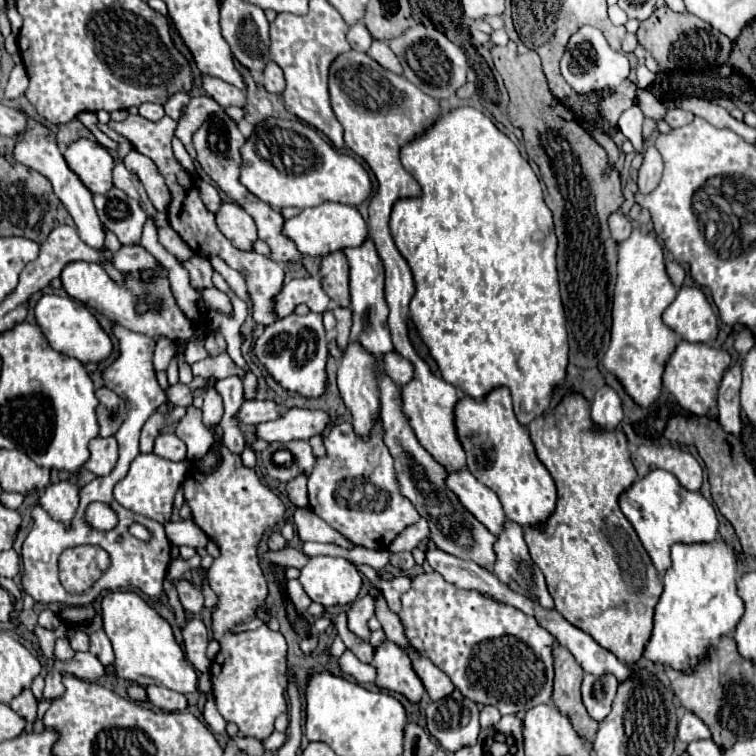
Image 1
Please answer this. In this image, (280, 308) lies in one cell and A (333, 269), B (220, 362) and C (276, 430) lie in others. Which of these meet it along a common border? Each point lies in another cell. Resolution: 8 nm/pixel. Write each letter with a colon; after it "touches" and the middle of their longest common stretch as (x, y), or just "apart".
A: touches (324, 290)
B: apart
C: apart

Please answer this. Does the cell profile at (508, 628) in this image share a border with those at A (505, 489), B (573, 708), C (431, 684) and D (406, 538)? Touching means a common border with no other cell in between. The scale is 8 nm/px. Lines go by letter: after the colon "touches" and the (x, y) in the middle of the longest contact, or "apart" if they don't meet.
A: apart
B: touches (553, 671)
C: touches (437, 667)
D: apart

